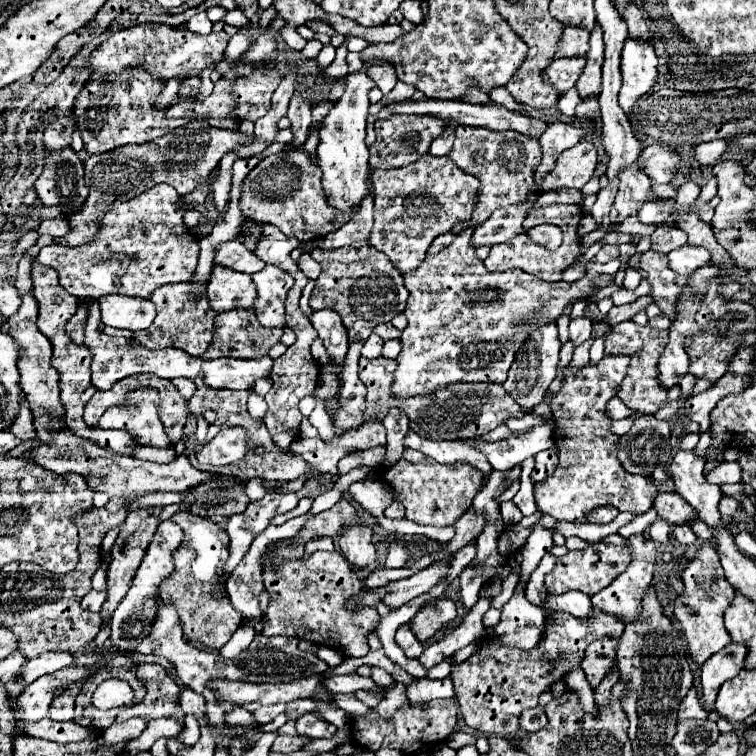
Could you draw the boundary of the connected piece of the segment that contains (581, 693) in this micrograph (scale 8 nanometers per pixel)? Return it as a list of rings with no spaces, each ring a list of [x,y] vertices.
[[[575,668],[566,675],[565,684],[570,689],[573,689],[579,699],[579,703],[581,703],[587,711],[593,711],[593,709],[595,709],[592,689],[584,672],[580,668]]]

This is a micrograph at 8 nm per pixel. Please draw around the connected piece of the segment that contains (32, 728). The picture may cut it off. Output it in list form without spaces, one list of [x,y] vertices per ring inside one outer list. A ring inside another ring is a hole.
[[[43,717],[37,723],[19,723],[21,731],[31,735],[31,737],[41,737],[47,741],[57,741],[57,743],[69,743],[69,741],[83,741],[87,737],[93,737],[95,731],[77,731],[75,723],[59,723],[51,721],[49,717]]]

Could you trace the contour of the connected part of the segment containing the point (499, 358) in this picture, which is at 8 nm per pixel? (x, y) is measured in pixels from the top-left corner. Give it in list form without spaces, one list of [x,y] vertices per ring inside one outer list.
[[[465,229],[461,235],[455,237],[455,241],[443,249],[439,255],[427,255],[425,263],[417,271],[411,271],[405,275],[405,287],[409,291],[407,309],[403,311],[409,325],[401,333],[403,351],[399,353],[397,369],[395,369],[395,383],[391,387],[391,393],[395,397],[413,397],[421,393],[431,393],[435,389],[459,383],[459,381],[485,381],[485,383],[505,383],[507,371],[515,359],[515,353],[523,347],[523,343],[531,337],[531,333],[537,327],[543,327],[547,323],[553,323],[565,305],[573,303],[583,293],[591,293],[591,283],[605,287],[609,281],[613,281],[613,275],[599,275],[591,277],[585,275],[577,283],[547,283],[539,277],[533,277],[525,271],[487,271],[483,267],[483,261],[475,255],[475,245],[471,243],[473,231]]]

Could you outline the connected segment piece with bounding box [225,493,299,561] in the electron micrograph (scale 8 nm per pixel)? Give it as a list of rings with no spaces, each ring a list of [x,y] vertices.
[[[267,493],[261,501],[251,503],[245,513],[229,517],[225,531],[231,537],[231,545],[229,545],[231,559],[241,561],[241,555],[249,551],[249,543],[253,541],[253,537],[261,533],[275,515],[287,513],[293,507],[297,507],[297,501],[299,499],[295,493],[289,493],[289,495]]]

